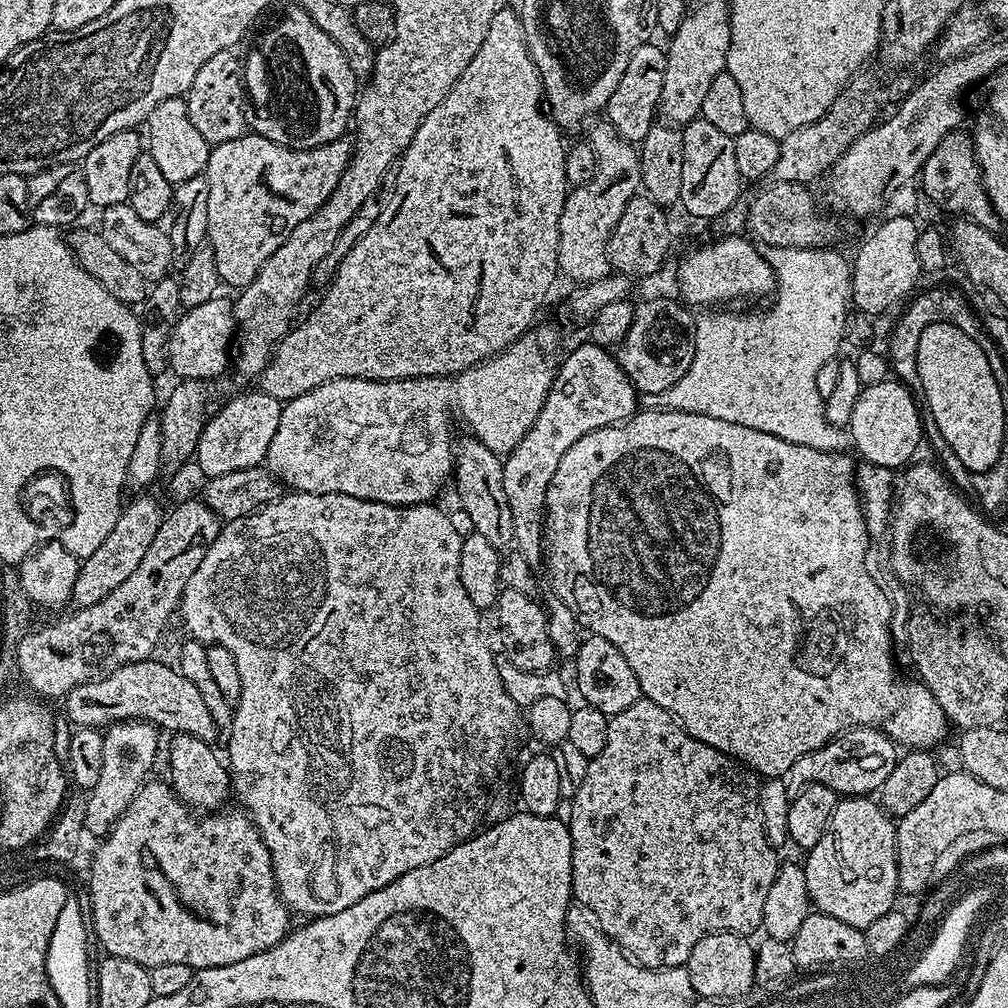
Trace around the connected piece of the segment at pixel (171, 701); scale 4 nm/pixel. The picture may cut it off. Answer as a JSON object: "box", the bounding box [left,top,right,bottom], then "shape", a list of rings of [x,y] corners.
{"box":[63,659,218,745],"shape":[[[156,659],[130,662],[105,676],[74,686],[63,697],[63,711],[76,726],[103,729],[109,724],[117,724],[119,720],[145,720],[165,733],[185,732],[194,738],[202,738],[202,742],[215,745],[218,733],[214,718],[194,682],[190,682],[190,678],[183,676],[171,663],[163,664]]]}

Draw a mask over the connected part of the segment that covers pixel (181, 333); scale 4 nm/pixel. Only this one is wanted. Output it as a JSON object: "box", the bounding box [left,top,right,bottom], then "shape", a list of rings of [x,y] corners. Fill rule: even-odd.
{"box":[168,294,236,381],"shape":[[[217,294],[210,302],[187,309],[174,326],[168,343],[168,368],[176,371],[180,380],[213,381],[229,371],[228,348],[230,352],[234,344],[236,318],[233,301],[222,297]]]}

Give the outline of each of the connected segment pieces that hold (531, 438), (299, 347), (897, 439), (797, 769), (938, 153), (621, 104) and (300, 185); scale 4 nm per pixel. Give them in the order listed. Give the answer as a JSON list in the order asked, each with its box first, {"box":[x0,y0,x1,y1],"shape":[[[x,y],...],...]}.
[{"box":[502,342,638,562],"shape":[[[585,342],[578,345],[565,360],[563,357],[559,361],[556,377],[546,394],[546,402],[538,418],[534,420],[534,426],[530,426],[522,442],[503,457],[502,487],[506,489],[506,502],[510,502],[510,518],[514,518],[514,544],[523,553],[525,559],[531,562],[541,559],[544,547],[546,490],[550,490],[550,478],[554,478],[554,470],[558,470],[558,462],[562,462],[562,454],[566,454],[566,450],[570,450],[570,446],[574,446],[578,438],[599,428],[622,424],[636,415],[637,411],[638,393],[632,384],[632,379],[624,373],[615,355],[607,347]]]},{"box":[258,6,570,402],"shape":[[[501,6],[497,8],[494,18],[490,18],[490,30],[486,30],[486,38],[482,38],[478,54],[470,58],[470,66],[462,70],[450,94],[446,94],[446,98],[442,98],[442,102],[438,102],[438,106],[426,114],[422,126],[418,126],[418,134],[414,134],[410,146],[400,157],[394,194],[378,214],[378,222],[374,222],[374,226],[370,226],[370,230],[358,238],[346,258],[342,258],[332,283],[323,289],[324,297],[320,305],[304,321],[301,319],[293,326],[280,339],[280,345],[272,350],[270,362],[258,378],[259,391],[270,394],[270,398],[275,400],[287,402],[314,390],[320,384],[342,378],[417,380],[420,376],[454,376],[457,372],[465,372],[467,368],[497,356],[533,327],[537,319],[536,311],[543,306],[552,283],[558,277],[556,263],[560,219],[570,191],[564,161],[566,143],[560,137],[562,132],[556,121],[546,111],[543,99],[544,87],[534,66],[534,58],[530,58],[530,50],[526,46],[526,34],[522,30],[519,11],[515,7]]]},{"box":[848,378,922,470],"shape":[[[889,378],[870,384],[860,389],[858,402],[854,402],[854,414],[848,423],[850,429],[850,440],[858,451],[864,455],[863,459],[869,464],[886,466],[893,470],[900,470],[913,459],[920,440],[922,444],[922,417],[918,407],[918,401],[908,388],[908,385],[896,378]]]},{"box":[786,728,898,797],"shape":[[[850,728],[810,754],[802,754],[786,774],[789,797],[797,796],[807,784],[830,786],[841,797],[879,793],[882,782],[893,772],[898,759],[895,740],[878,728]]]},{"box":[918,131,998,229],"shape":[[[967,131],[948,132],[946,138],[938,142],[934,154],[926,158],[918,180],[926,194],[934,198],[934,202],[943,205],[949,213],[956,212],[952,214],[959,214],[990,229],[997,227],[998,217],[992,209],[992,201],[988,199],[988,191],[984,188],[982,170],[976,161],[976,149]]]},{"box":[606,42,667,145],"shape":[[[655,42],[638,46],[634,54],[630,54],[630,62],[626,62],[626,70],[618,82],[614,94],[610,94],[610,102],[606,109],[607,123],[618,130],[618,134],[631,144],[639,145],[640,141],[650,134],[650,126],[657,123],[660,99],[662,98],[662,81],[666,78],[667,51]]]},{"box":[206,134,353,290],"shape":[[[245,134],[234,138],[230,142],[222,142],[209,151],[206,175],[210,186],[210,198],[206,201],[206,222],[208,223],[206,240],[207,243],[212,245],[214,262],[218,266],[218,274],[227,287],[229,284],[230,287],[236,288],[235,290],[243,290],[256,277],[258,270],[266,262],[266,258],[270,258],[270,254],[274,254],[274,250],[278,250],[278,246],[282,246],[282,242],[286,242],[286,238],[290,238],[290,230],[294,230],[294,226],[298,226],[298,222],[306,222],[306,218],[313,216],[323,206],[326,200],[330,198],[330,194],[334,194],[346,166],[352,161],[353,151],[353,141],[348,138],[341,138],[317,148],[287,148],[278,142],[270,142],[270,138],[262,138],[255,134]]]}]

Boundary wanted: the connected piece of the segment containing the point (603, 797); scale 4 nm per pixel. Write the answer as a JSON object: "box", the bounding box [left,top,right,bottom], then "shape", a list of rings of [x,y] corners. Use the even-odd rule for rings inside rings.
{"box":[568,698,782,968],"shape":[[[641,698],[634,706],[626,706],[622,714],[611,717],[606,730],[606,746],[602,754],[587,761],[584,777],[575,785],[574,814],[570,814],[568,833],[572,839],[572,895],[583,907],[588,908],[595,923],[623,952],[627,952],[643,968],[678,968],[687,965],[690,950],[710,932],[733,932],[751,937],[762,928],[762,906],[782,863],[776,857],[777,849],[766,838],[762,814],[758,806],[758,780],[743,764],[732,757],[706,746],[691,736],[662,706]]]}

